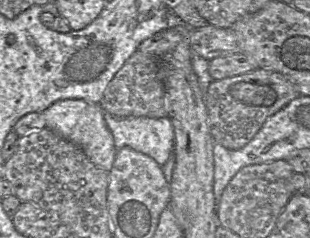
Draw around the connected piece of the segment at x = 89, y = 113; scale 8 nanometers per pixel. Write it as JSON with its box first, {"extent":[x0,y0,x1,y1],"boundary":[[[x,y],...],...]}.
{"extent":[42,99,117,172],"boundary":[[[81,99],[59,100],[42,112],[46,128],[79,146],[96,166],[109,172],[117,149],[112,133],[106,125],[104,114],[99,103],[90,103]]]}

